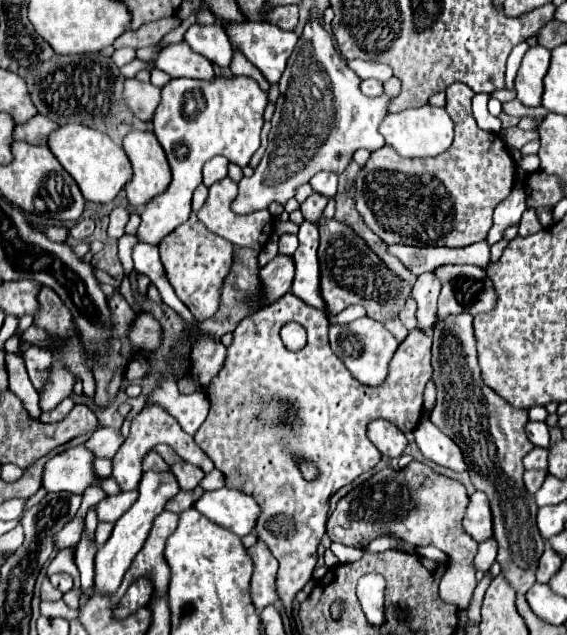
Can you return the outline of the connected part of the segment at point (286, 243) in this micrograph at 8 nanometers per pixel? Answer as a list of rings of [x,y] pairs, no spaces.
[[[282,235],[278,241],[278,253],[280,255],[292,255],[298,247],[298,237],[296,235]]]

